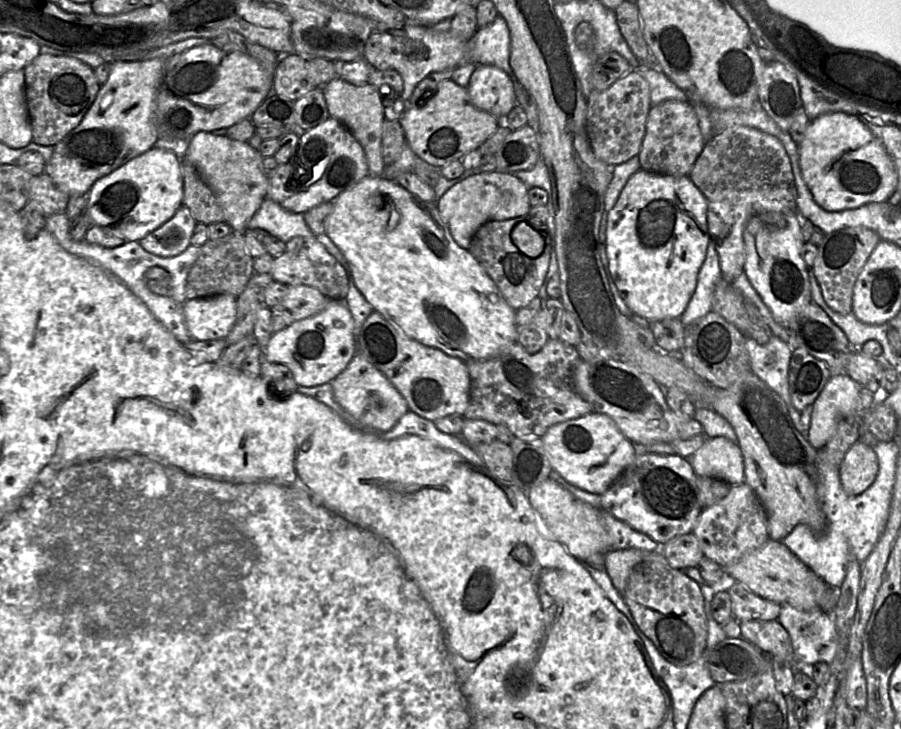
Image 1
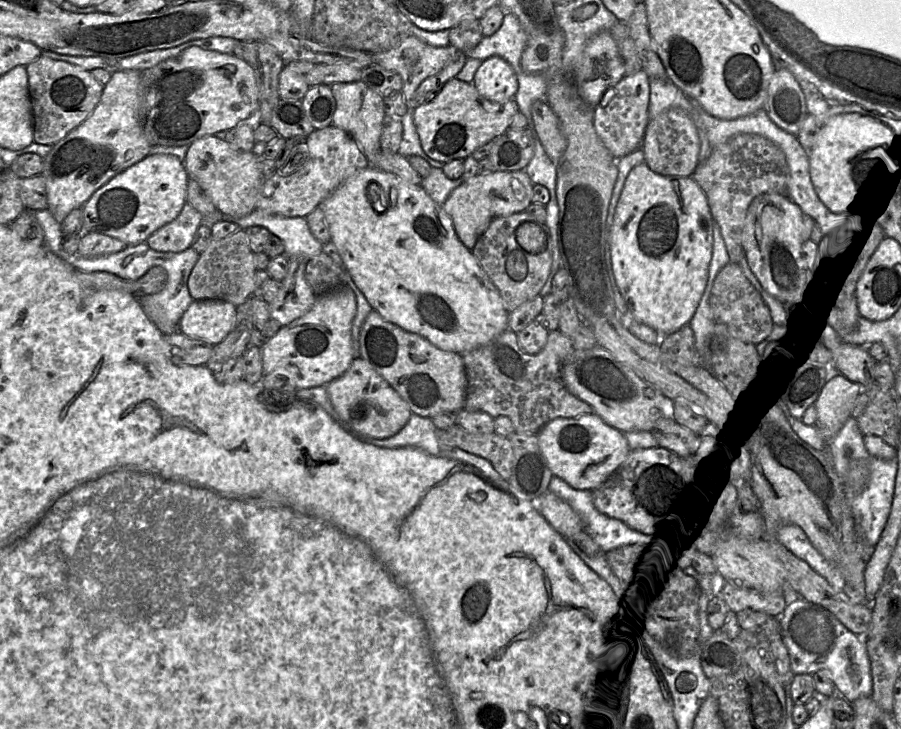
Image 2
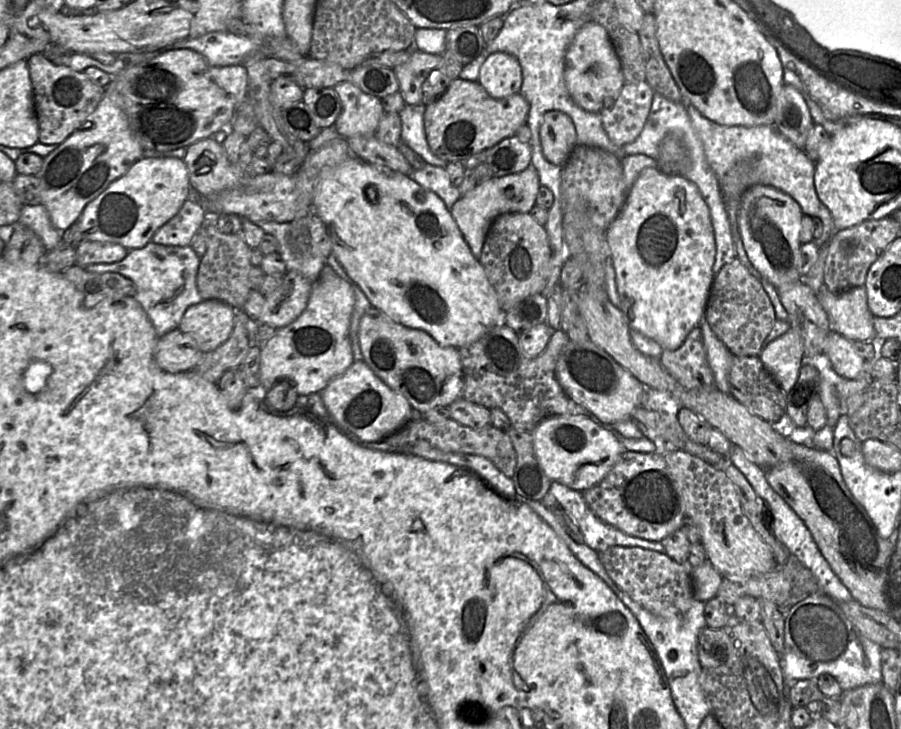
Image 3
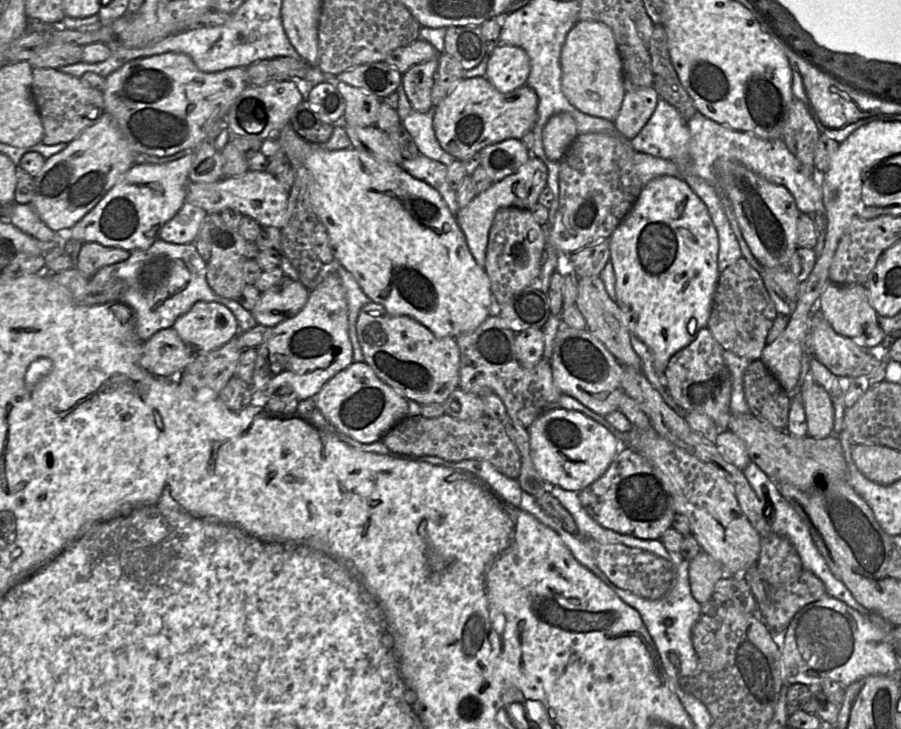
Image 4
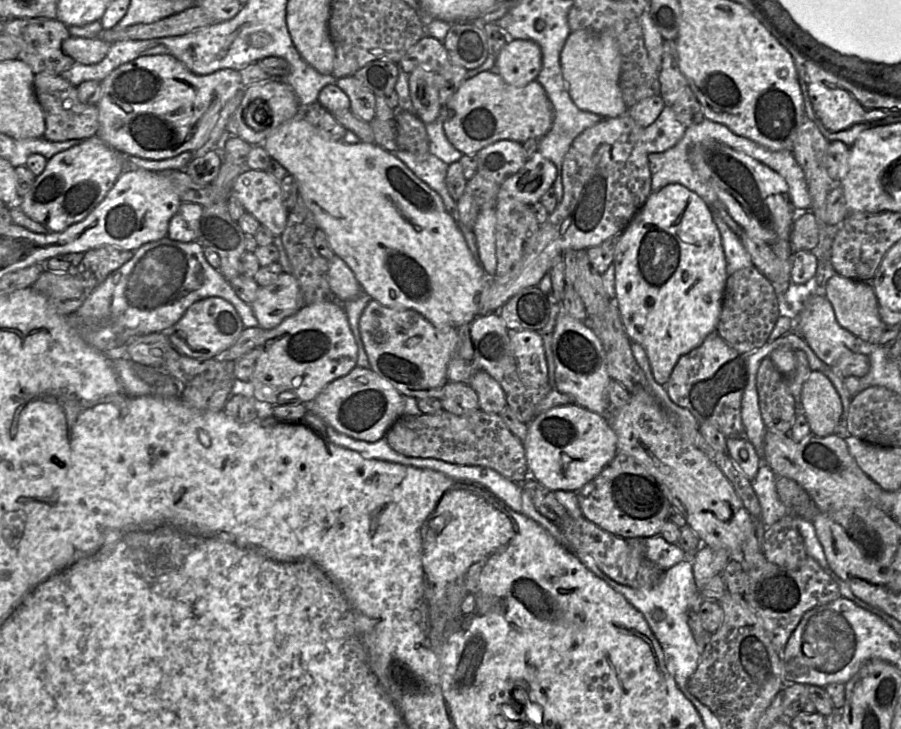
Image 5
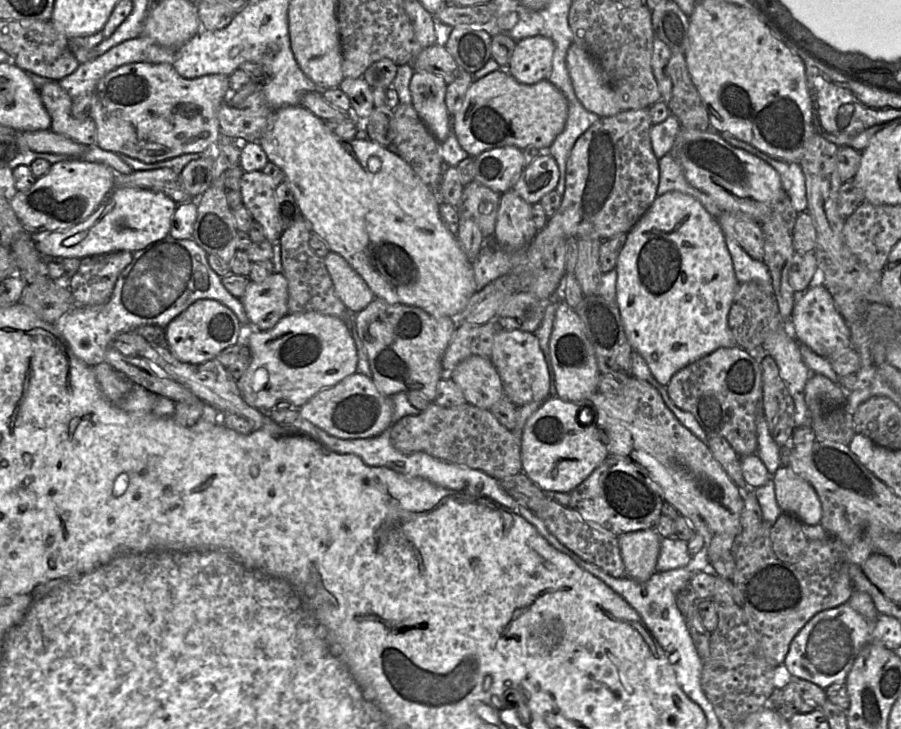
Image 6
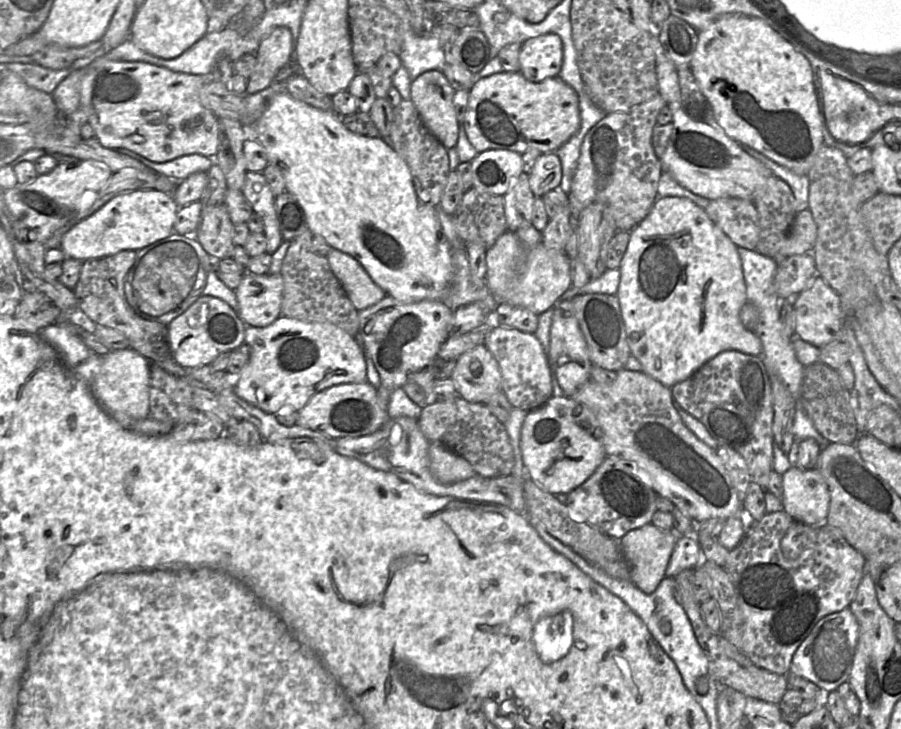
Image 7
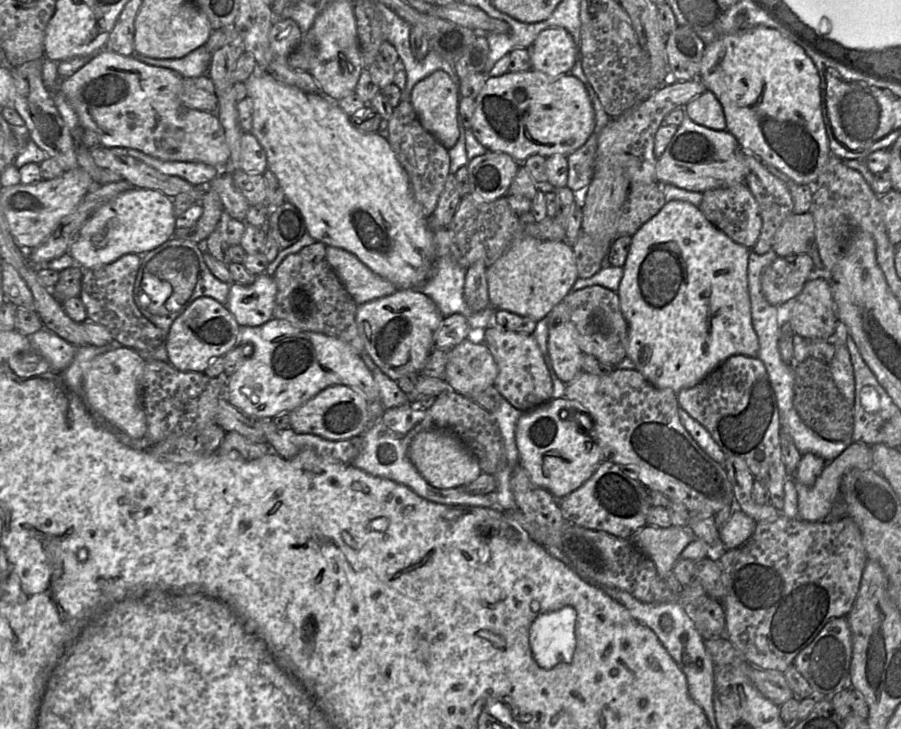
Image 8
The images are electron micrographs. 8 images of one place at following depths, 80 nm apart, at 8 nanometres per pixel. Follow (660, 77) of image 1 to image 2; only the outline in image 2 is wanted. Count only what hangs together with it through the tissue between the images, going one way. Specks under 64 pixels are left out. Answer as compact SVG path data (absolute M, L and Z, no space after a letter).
M650 79L649 83L649 120L672 108L678 108L685 111L691 118L691 110L700 108L668 79Z

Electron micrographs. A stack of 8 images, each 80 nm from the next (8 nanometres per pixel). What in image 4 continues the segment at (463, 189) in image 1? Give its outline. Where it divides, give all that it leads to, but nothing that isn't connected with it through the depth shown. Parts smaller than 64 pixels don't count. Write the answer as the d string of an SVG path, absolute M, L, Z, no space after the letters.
M531 156L516 173L495 182L486 191L477 194L464 208L459 209L455 218L465 234L467 245L476 262L484 268L491 225L497 211L503 207L517 207L530 210L538 203L539 195L547 186L548 168L542 160Z

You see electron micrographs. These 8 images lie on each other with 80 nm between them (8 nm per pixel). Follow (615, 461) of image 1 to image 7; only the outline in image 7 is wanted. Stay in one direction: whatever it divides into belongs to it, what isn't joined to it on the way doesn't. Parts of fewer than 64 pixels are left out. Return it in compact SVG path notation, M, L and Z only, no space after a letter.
M552 396L540 408L528 411L521 430L521 453L526 470L526 476L533 480L540 488L551 494L569 494L584 483L602 464L607 457L602 442L596 438L592 431L595 427L587 422L579 421L584 404L580 404L567 396Z

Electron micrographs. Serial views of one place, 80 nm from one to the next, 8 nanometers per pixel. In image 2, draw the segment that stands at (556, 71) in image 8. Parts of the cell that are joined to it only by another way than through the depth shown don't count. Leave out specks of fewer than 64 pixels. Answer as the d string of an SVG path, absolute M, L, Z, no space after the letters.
M499 56L484 60L472 83L483 97L496 103L505 103L515 98L519 87L517 73Z

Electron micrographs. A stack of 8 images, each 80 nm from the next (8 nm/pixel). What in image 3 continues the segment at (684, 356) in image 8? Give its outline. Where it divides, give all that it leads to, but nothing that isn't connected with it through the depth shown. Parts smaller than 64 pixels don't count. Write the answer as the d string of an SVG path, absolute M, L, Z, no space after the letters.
M647 167L643 169L632 185L624 207L609 226L606 240L616 274L616 285L621 302L620 310L627 317L630 328L654 340L663 350L676 350L683 344L691 330L698 327L702 318L705 317L705 309L714 278L713 264L716 255L714 230L708 206L697 186L684 176L666 175L658 168Z

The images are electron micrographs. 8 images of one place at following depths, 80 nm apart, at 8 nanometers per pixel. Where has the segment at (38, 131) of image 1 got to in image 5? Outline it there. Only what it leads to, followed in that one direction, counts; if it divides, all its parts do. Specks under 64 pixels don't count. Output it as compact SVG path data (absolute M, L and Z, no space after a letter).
M40 72L34 75L34 91L45 117L43 138L51 142L63 142L73 139L88 139L99 130L99 109L97 105L80 102L77 87L61 75Z

